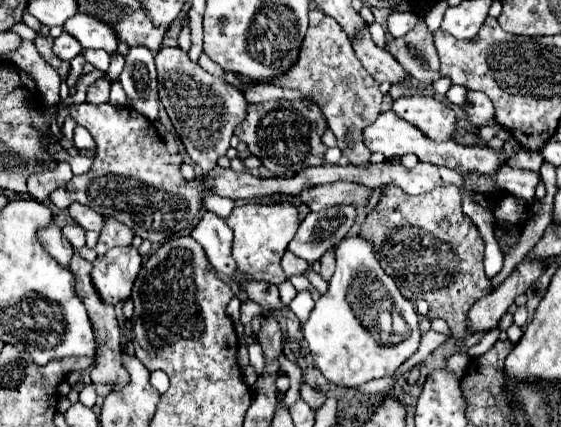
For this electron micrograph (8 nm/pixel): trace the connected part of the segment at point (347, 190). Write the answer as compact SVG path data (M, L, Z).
M332 182L332 184L320 184L320 186L312 186L308 190L302 190L294 198L298 202L306 204L312 212L318 212L318 210L334 206L334 204L352 204L354 208L360 208L366 204L368 194L370 194L370 188L364 188L360 184Z

